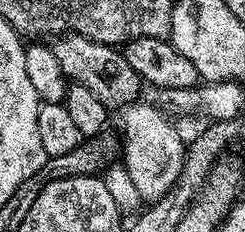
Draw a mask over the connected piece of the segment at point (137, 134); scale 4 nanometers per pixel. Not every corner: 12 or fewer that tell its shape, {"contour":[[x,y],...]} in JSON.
{"contour":[[145,100],[120,107],[119,154],[142,203],[160,200],[187,142]]}

